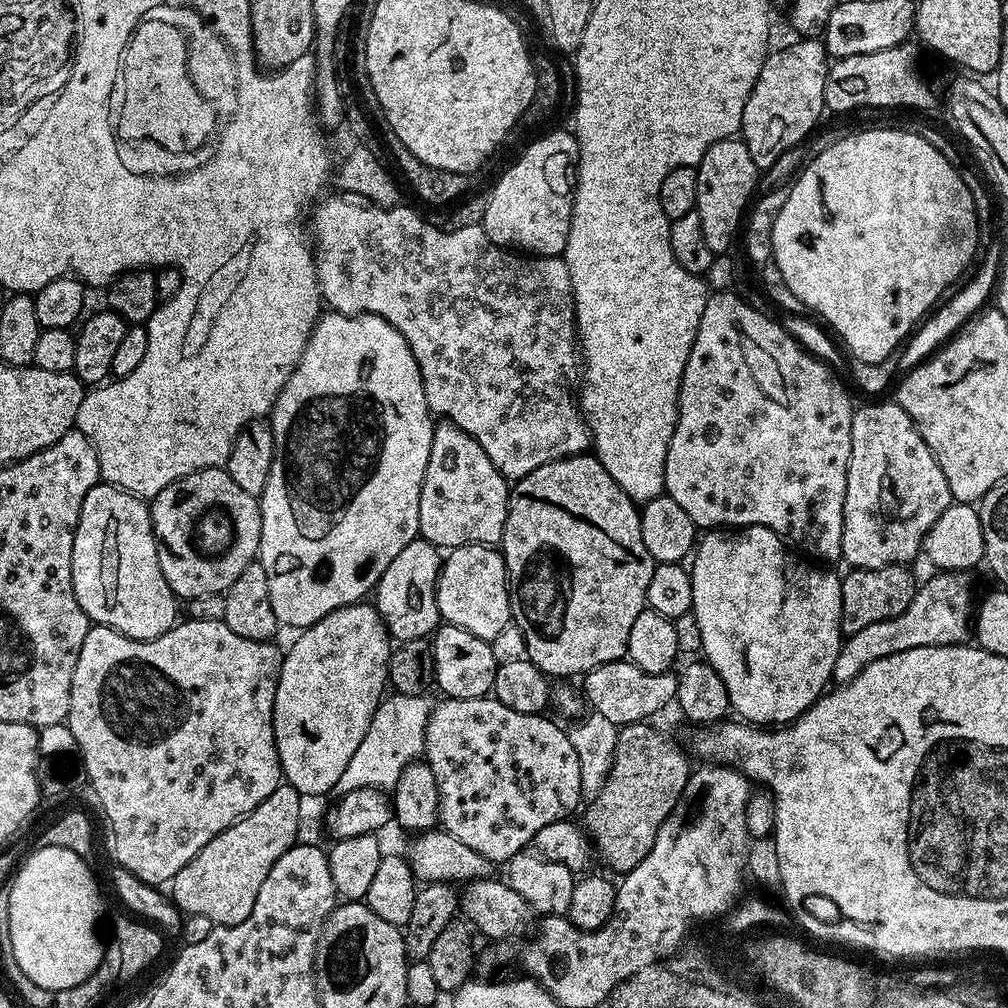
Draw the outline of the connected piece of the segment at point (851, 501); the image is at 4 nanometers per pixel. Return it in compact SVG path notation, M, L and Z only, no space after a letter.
M889 402L889 404L868 404L865 408L857 407L852 413L852 449L850 450L850 462L848 463L848 477L846 478L846 498L844 499L844 525L842 526L842 550L840 551L843 563L848 563L849 569L853 568L881 568L891 564L911 565L912 559L921 555L924 547L924 536L942 518L942 514L954 503L950 494L950 486L946 482L946 474L942 474L942 466L930 454L926 442L918 434L914 422L902 410L899 404Z

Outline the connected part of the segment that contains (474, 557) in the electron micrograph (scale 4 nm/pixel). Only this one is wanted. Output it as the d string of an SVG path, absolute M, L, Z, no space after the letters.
M467 544L451 549L443 557L436 583L438 610L443 623L453 624L489 642L507 630L512 620L512 603L508 597L508 571L503 551L487 544Z

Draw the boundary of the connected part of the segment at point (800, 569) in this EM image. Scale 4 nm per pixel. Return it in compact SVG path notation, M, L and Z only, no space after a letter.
M757 524L735 530L705 531L691 557L692 612L702 630L703 659L722 678L731 711L753 726L791 724L824 695L832 680L834 662L842 643L841 577L827 572L824 569L827 567L799 558L804 559L778 533Z

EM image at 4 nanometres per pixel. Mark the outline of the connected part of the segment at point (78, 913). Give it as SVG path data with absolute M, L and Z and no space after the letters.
M40 846L27 860L28 857L19 865L14 883L7 889L6 942L14 950L14 958L18 966L22 966L22 974L26 974L30 982L53 994L75 990L96 973L96 967L106 956L104 944L100 941L100 892L96 889L96 880L92 877L91 870L88 869L89 861L74 854L74 850L58 846Z

